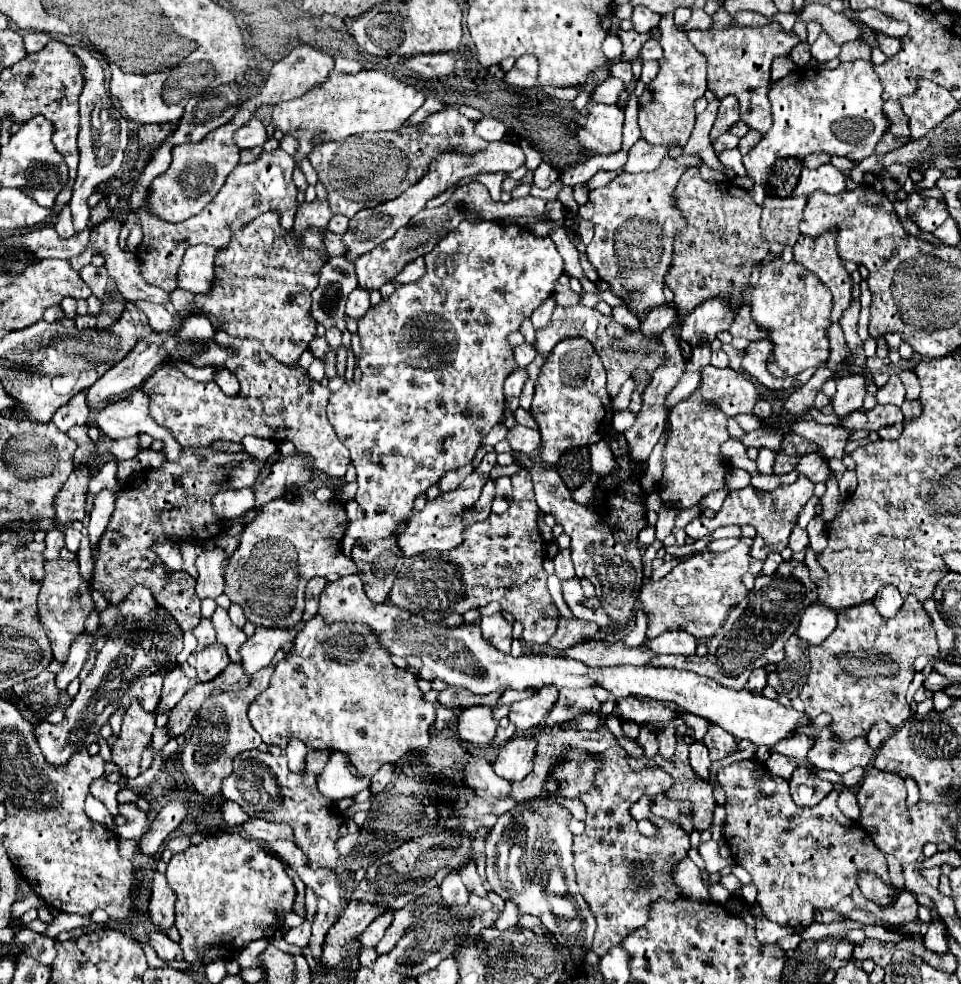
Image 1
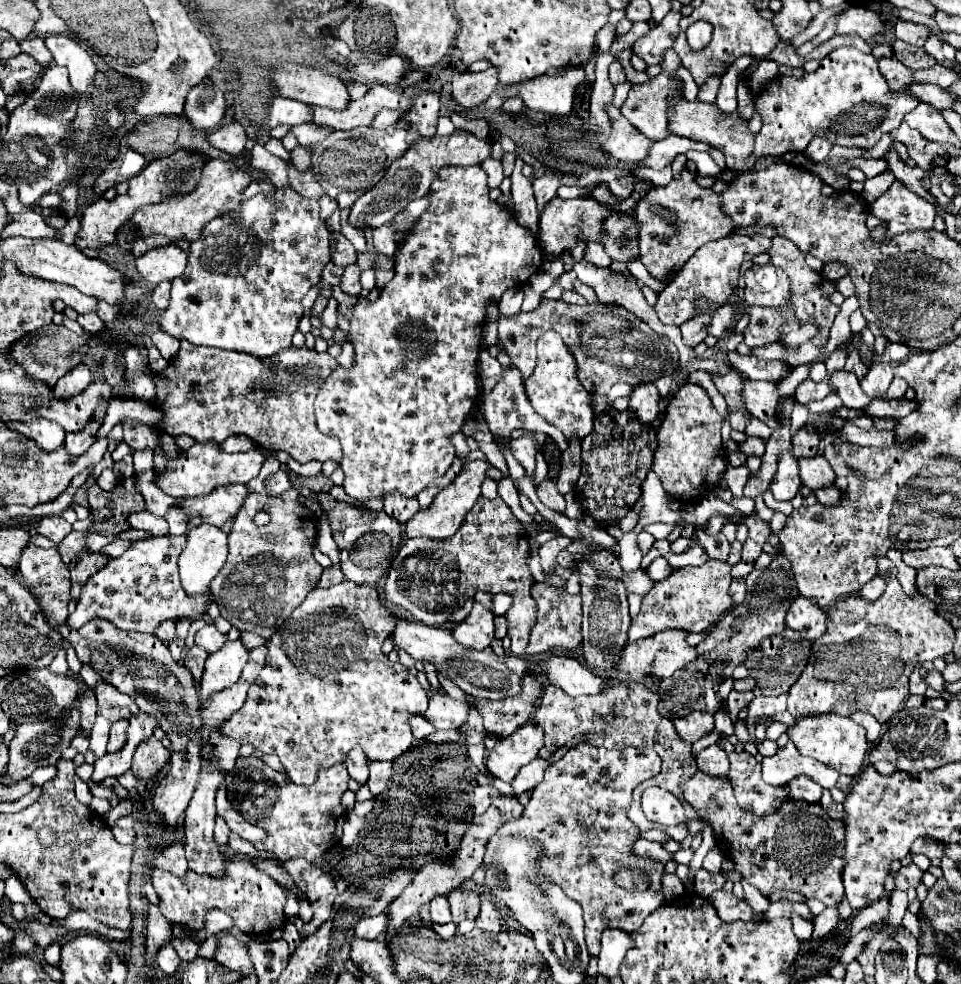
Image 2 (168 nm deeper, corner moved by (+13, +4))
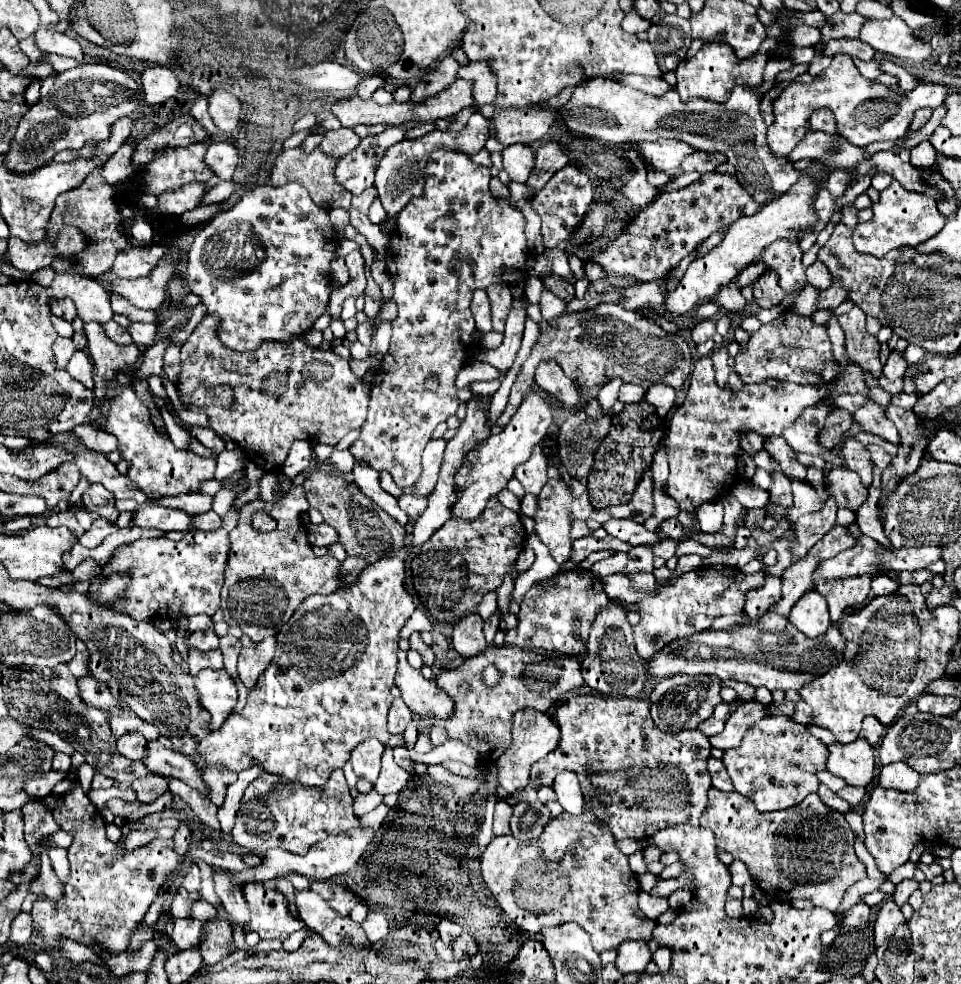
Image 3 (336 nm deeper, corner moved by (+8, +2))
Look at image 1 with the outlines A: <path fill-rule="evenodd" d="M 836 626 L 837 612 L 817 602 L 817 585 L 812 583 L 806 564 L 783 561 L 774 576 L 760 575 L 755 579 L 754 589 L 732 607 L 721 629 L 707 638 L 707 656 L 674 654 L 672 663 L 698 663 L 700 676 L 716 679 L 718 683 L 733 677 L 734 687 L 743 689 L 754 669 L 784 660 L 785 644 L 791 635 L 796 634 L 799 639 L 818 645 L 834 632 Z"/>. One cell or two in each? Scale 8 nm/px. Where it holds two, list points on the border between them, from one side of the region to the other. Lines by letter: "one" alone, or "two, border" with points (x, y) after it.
A: two, border (816, 602), (812, 602), (803, 611), (796, 627), (796, 633)

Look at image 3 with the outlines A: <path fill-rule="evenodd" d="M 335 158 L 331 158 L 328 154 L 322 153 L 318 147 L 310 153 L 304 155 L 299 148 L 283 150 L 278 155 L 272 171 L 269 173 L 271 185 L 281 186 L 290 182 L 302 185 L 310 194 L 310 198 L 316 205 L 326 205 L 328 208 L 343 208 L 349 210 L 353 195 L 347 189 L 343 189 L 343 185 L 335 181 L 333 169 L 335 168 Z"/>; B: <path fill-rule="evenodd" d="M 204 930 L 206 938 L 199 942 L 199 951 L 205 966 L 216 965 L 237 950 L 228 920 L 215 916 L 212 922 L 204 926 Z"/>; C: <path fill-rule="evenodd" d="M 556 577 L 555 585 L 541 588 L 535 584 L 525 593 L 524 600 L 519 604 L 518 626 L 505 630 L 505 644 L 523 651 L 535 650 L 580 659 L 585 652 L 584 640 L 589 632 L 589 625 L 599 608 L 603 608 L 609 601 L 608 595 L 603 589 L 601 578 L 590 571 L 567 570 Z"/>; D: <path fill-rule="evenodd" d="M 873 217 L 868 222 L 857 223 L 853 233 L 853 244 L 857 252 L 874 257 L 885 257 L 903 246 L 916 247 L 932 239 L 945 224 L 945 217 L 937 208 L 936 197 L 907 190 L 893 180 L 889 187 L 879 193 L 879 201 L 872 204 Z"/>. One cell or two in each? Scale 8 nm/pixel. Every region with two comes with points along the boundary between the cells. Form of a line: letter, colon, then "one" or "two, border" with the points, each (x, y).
A: one
B: one
C: one
D: one

